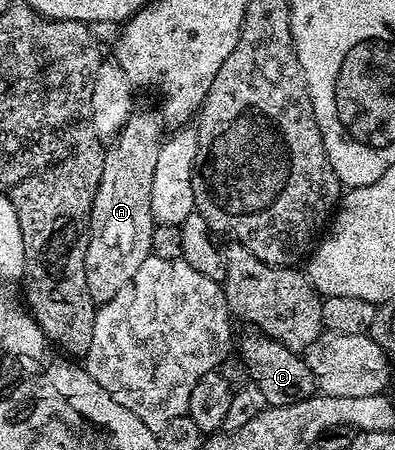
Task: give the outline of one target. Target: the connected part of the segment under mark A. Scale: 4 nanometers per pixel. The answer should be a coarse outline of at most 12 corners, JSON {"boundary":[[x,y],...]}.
{"boundary":[[135,110],[106,151],[84,257],[112,301],[151,255],[157,110]]}

